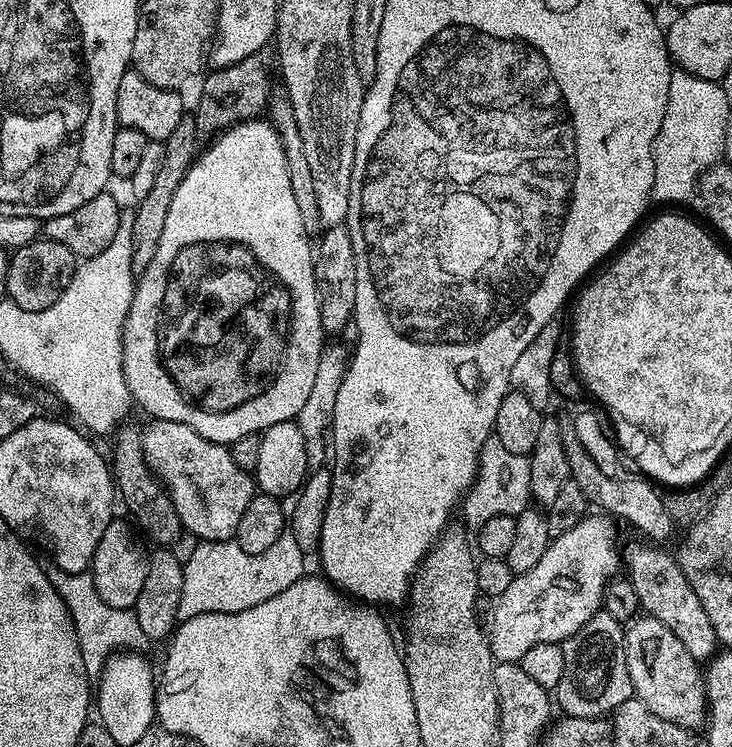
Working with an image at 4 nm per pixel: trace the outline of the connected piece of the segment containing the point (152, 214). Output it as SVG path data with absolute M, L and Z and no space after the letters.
M185 118L178 122L178 130L170 134L170 138L164 140L164 161L158 170L154 181L154 187L146 198L138 201L138 207L132 212L134 218L134 230L132 231L132 274L139 278L145 270L154 262L154 254L158 254L158 242L162 239L162 229L166 227L166 214L170 214L170 202L174 202L174 190L182 182L182 178L188 173L188 167L194 163L202 148L202 137L196 128L196 121Z

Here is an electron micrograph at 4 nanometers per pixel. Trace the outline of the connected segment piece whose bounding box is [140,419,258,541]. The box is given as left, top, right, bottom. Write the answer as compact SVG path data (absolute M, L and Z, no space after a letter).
M153 419L151 423L140 437L144 456L168 489L168 497L178 510L181 529L200 536L196 538L201 541L233 539L246 506L250 506L258 492L253 473L237 466L231 447L202 438L198 430L190 430L182 422Z

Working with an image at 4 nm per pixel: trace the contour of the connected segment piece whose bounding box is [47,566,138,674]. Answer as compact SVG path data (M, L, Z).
M52 566L47 569L47 573L48 581L60 595L70 614L72 625L78 634L78 646L82 650L82 662L86 670L89 674L103 672L109 656L127 649L131 645L128 643L131 642L132 635L137 635L135 615L129 609L115 609L114 606L107 605L95 589L95 580L91 571L67 572Z

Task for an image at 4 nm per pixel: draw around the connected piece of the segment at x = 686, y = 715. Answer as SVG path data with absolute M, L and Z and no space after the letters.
M641 614L624 628L624 649L626 670L630 670L630 682L635 699L642 701L658 718L669 720L689 730L700 730L705 727L708 719L708 689L705 673L698 661L690 658L686 646L682 646L682 642L674 638L670 626L662 626L658 618Z

